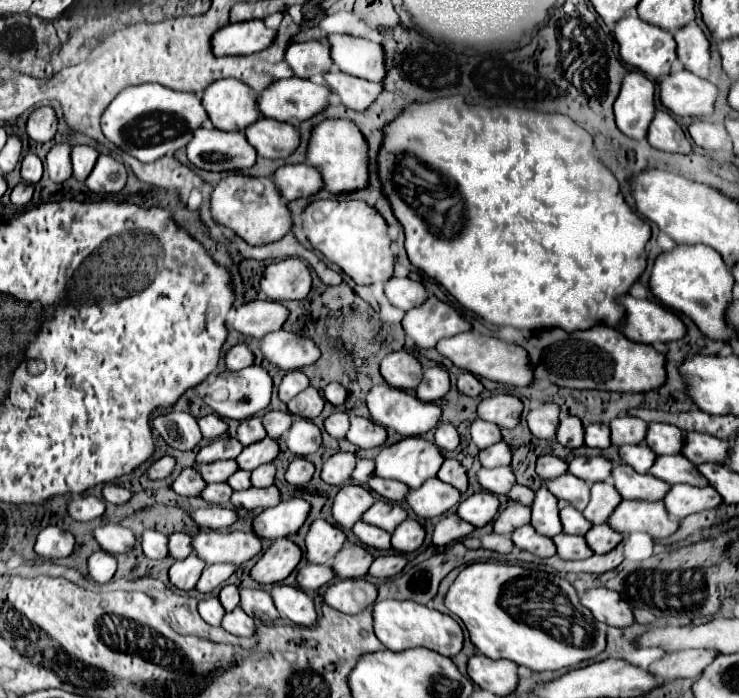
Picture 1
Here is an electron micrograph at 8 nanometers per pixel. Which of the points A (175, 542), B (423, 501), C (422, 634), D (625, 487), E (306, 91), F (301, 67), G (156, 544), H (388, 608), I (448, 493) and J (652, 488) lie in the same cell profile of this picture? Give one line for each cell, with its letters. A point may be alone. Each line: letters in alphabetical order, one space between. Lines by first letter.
A
B I
C H
D J
E
F
G

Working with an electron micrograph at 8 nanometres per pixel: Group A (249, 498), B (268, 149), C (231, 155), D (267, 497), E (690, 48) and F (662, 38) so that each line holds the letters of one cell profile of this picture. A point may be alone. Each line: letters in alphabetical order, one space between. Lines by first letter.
A D
B
C
E
F

